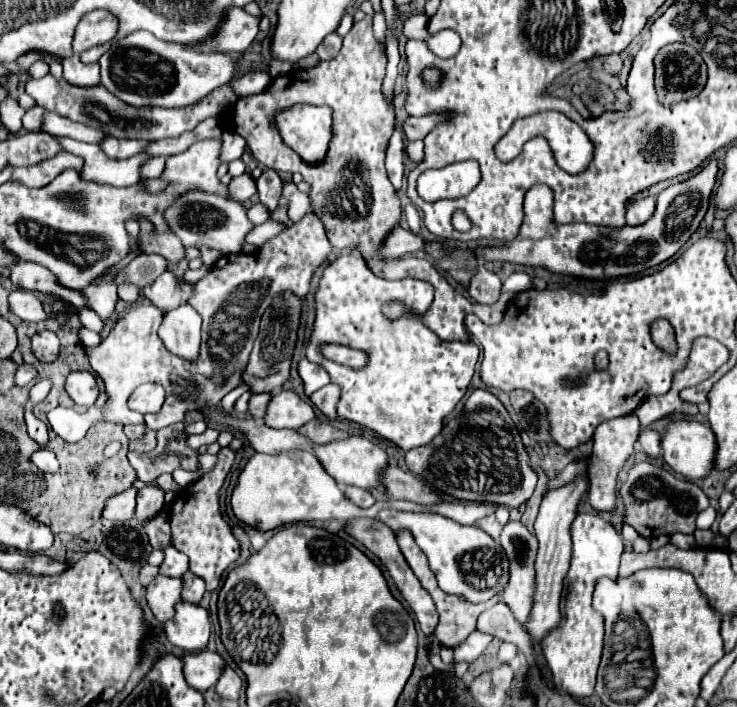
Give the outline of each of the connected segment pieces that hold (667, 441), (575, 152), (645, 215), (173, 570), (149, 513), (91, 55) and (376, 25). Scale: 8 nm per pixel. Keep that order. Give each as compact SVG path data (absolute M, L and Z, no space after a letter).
M679 419L671 421L665 427L665 433L661 437L661 449L665 463L679 475L683 475L689 481L703 479L713 469L715 459L715 435L707 423L701 423L697 419Z
M545 111L545 113L537 113L537 115L515 121L511 131L495 145L495 155L501 161L511 161L521 153L523 145L537 135L543 135L549 141L559 167L565 169L567 173L581 173L583 169L587 169L587 165L593 159L593 143L589 141L589 137L583 133L583 129L577 123L573 123L569 117L565 117L563 113L557 113L557 111Z
M643 197L637 199L629 205L627 209L627 225L641 225L643 221L647 221L655 211L655 199L653 197Z
M173 546L163 549L164 560L163 565L159 567L159 573L165 577L183 577L183 573L187 573L189 569L189 561L187 556L179 553Z
M145 487L137 493L137 509L135 517L141 525L151 521L163 509L163 489L159 487Z
M109 43L99 45L99 47L93 47L93 49L89 49L89 51L85 51L85 53L81 55L81 61L83 61L83 63L95 63L95 61L99 61L99 57L101 57L107 49L109 49Z
M377 13L377 15L375 15L375 19L373 19L373 31L375 31L375 39L379 41L379 45L385 45L385 31L387 31L387 25L385 25L383 13Z

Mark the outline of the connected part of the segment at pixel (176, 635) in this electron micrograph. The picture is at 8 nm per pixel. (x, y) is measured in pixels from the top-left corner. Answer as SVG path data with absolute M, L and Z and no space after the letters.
M187 601L179 603L175 609L175 617L165 623L167 639L185 651L203 651L211 635L207 609Z

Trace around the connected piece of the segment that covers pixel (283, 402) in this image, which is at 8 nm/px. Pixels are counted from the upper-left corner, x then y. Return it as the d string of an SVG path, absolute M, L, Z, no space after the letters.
M277 389L273 391L273 399L267 407L265 423L275 429L299 429L307 421L315 419L315 411L309 403L305 403L295 391Z

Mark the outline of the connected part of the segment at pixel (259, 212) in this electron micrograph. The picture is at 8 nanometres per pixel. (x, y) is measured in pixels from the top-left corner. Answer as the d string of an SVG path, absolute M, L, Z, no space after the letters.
M257 203L257 205L249 207L249 219L251 219L255 225L259 225L259 223L265 223L269 217L271 217L271 211L269 211L265 205Z

